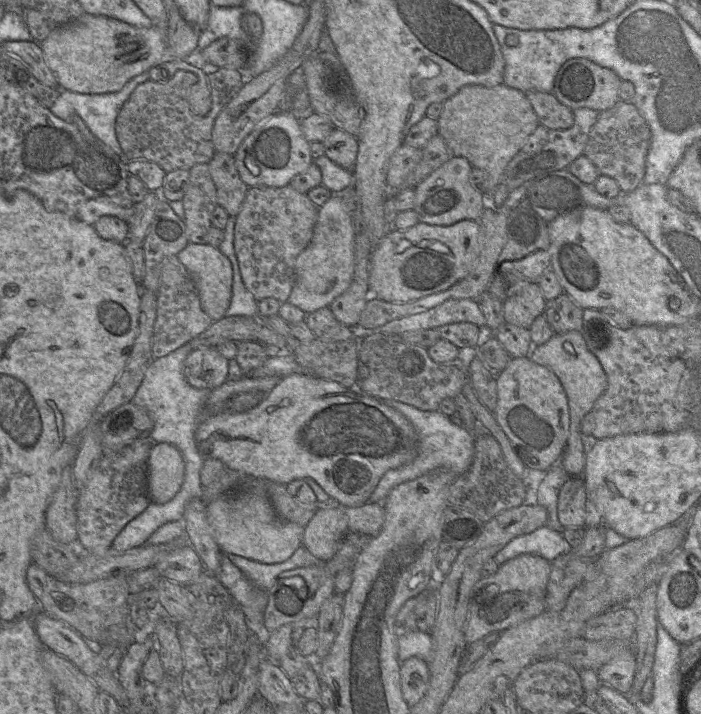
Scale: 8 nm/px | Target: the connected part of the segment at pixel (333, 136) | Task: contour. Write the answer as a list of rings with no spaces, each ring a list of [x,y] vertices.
[[[334,128],[328,137],[320,142],[324,146],[325,155],[342,168],[353,171],[358,154],[356,137],[346,131]]]

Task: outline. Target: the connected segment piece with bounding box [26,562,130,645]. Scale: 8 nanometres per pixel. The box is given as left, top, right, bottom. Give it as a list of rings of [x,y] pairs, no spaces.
[[[32,562],[27,568],[26,581],[41,610],[66,623],[91,645],[98,645],[103,630],[129,619],[128,574],[119,571],[100,580],[72,584],[54,578]]]

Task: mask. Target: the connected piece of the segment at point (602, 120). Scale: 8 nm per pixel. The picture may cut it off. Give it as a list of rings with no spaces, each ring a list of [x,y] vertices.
[[[618,100],[613,107],[600,113],[598,120],[590,130],[583,155],[596,166],[600,174],[614,179],[618,183],[621,193],[629,193],[643,183],[650,144],[651,130],[646,120],[632,102]]]

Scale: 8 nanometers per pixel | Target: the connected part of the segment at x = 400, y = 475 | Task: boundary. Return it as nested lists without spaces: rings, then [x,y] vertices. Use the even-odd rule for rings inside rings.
[[[384,401],[404,415],[414,427],[419,440],[418,455],[409,464],[387,471],[370,496],[369,502],[384,501],[396,486],[417,479],[435,470],[444,470],[454,476],[464,473],[472,463],[475,435],[463,426],[455,425],[440,411],[423,411],[399,401]]]

